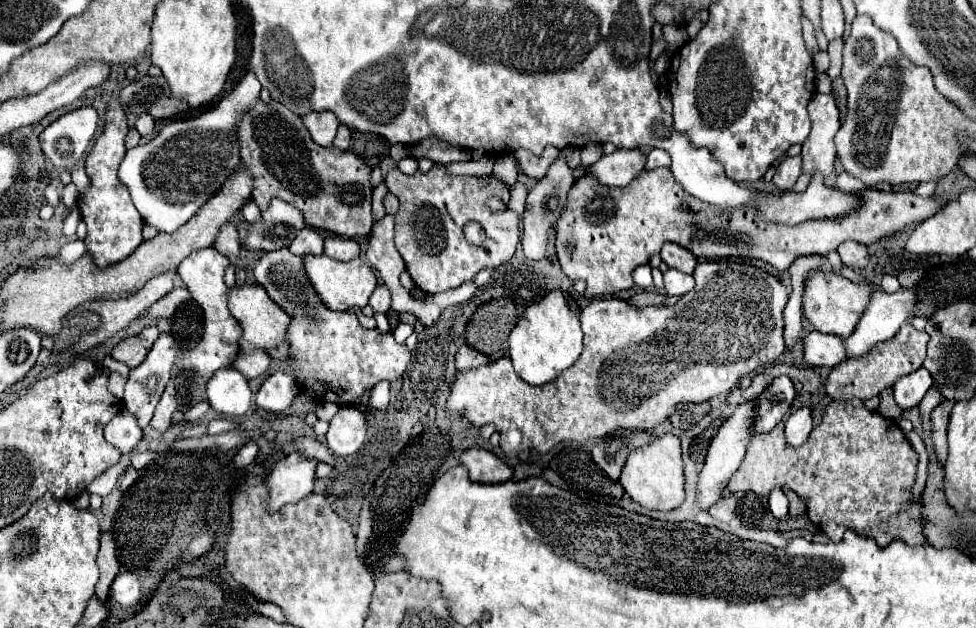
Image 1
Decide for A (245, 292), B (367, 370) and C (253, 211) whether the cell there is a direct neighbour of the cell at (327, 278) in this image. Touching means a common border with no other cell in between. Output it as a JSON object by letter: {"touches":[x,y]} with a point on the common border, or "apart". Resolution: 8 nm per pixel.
{"A":"apart","B":{"touches":[316,293]},"C":"apart"}

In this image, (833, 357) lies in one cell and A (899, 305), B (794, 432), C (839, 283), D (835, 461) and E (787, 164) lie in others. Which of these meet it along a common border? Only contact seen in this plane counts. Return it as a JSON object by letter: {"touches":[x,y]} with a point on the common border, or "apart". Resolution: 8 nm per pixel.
{"A":{"touches":[845,348]},"B":"apart","C":{"touches":[828,333]},"D":"apart","E":"apart"}

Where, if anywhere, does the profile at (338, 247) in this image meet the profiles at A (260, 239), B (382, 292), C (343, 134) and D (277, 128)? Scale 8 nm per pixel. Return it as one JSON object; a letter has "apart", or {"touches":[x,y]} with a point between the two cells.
{"A":"apart","B":"apart","C":"apart","D":{"touches":[345,237]}}

